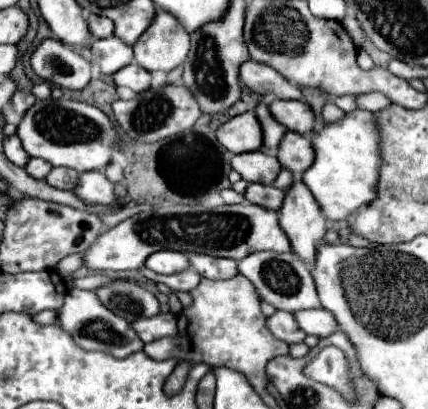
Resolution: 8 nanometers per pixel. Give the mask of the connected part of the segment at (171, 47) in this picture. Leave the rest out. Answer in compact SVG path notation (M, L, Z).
M157 11L153 25L133 45L137 63L147 71L171 71L179 67L189 53L189 33L169 15Z

